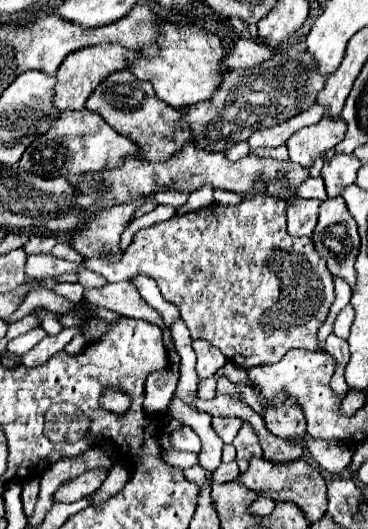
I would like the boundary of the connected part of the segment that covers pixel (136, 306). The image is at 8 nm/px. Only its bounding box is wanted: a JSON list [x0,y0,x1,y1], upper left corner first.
[84,280,166,330]

